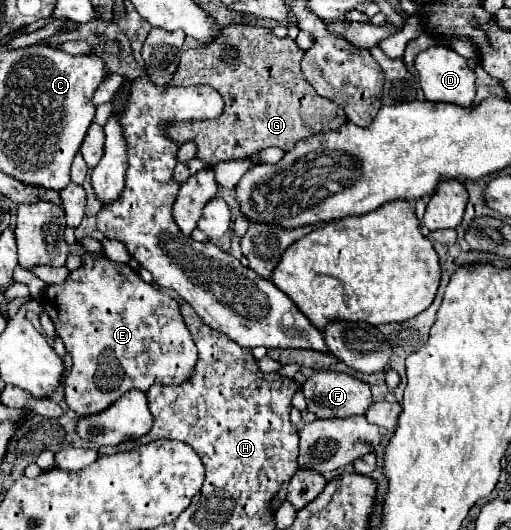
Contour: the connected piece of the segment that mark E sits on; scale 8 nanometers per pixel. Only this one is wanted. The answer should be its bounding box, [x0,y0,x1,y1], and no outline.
[41,255,197,417]

